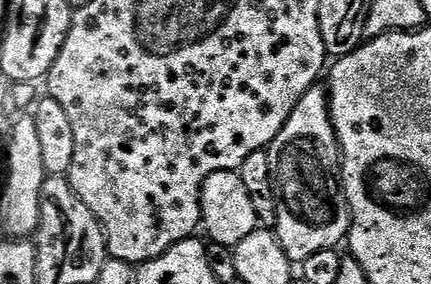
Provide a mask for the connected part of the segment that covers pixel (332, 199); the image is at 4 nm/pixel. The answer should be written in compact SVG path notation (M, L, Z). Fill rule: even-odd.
M323 85L312 86L298 100L267 151L272 191L278 199L274 233L288 259L303 264L314 252L337 249L352 228L352 214L340 180L340 141L332 123L329 92Z

